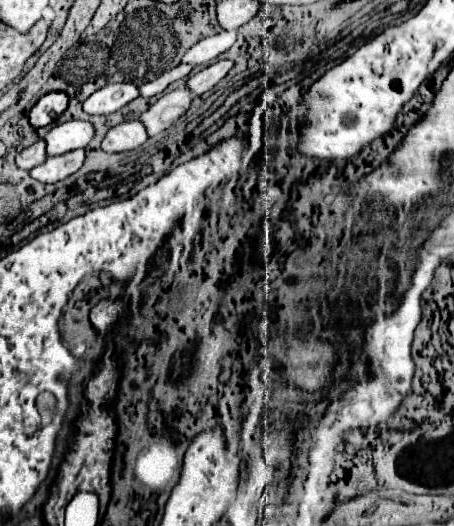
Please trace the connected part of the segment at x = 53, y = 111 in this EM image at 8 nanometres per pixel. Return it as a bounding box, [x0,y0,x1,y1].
[30,92,68,128]

